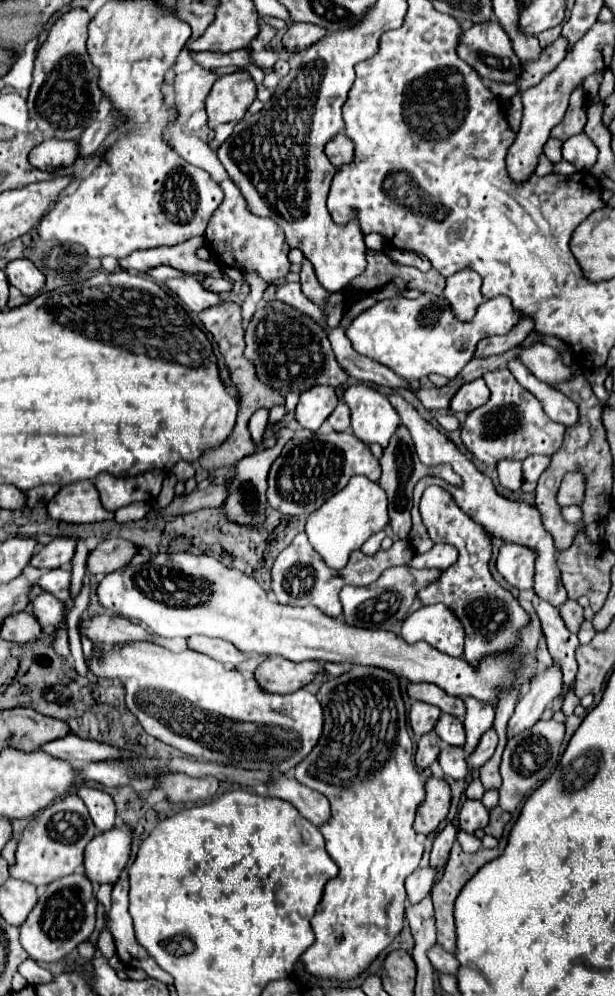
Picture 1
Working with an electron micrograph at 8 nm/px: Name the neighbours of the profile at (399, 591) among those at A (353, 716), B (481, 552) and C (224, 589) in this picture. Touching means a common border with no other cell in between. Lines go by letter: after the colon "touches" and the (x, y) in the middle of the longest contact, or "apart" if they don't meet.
A: apart
B: touches (427, 586)
C: touches (362, 626)

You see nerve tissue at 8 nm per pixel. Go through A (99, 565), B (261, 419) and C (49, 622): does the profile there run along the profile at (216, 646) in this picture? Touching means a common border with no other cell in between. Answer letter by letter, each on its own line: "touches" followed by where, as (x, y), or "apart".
A: apart
B: apart
C: apart

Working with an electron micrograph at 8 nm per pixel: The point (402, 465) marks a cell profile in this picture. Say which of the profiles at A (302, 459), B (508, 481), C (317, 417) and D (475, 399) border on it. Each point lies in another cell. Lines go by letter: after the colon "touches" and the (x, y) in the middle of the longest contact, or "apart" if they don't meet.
A: touches (380, 469)
B: apart
C: apart
D: apart

